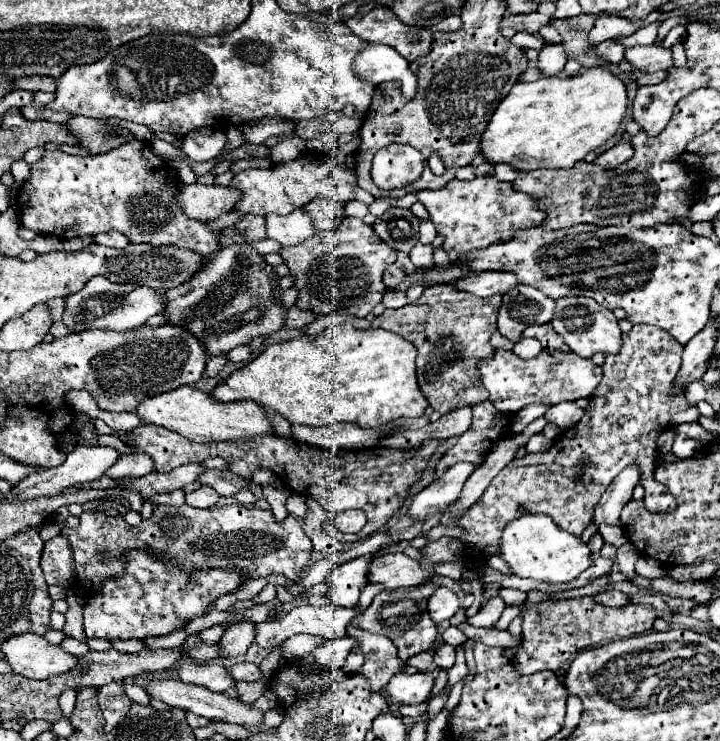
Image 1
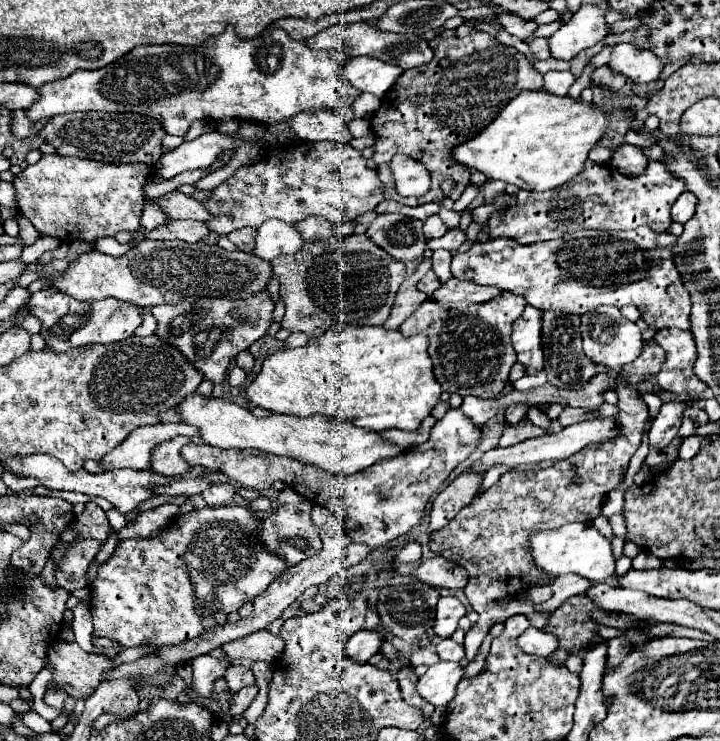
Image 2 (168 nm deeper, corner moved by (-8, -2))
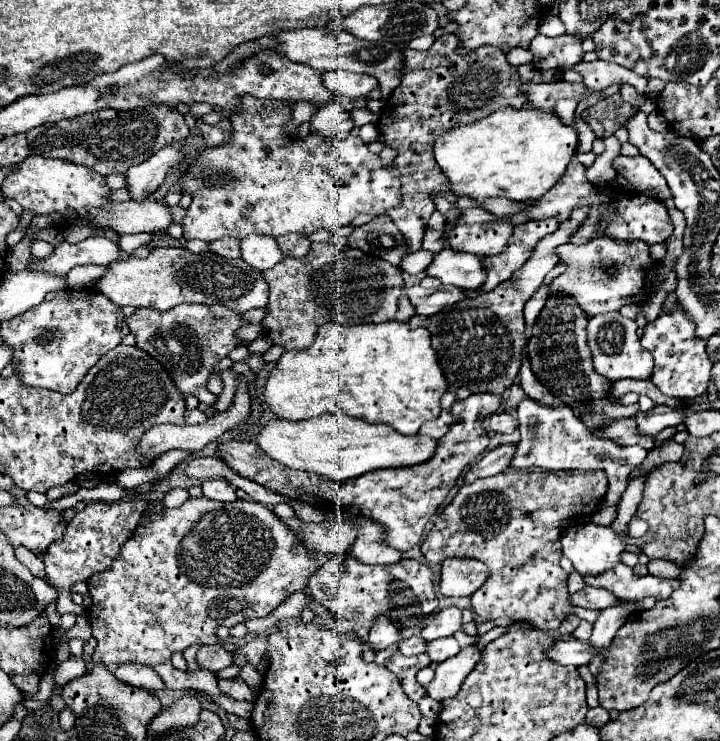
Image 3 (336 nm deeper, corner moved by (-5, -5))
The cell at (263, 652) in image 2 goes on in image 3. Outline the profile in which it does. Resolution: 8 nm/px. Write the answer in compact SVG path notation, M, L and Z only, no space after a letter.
M213 644L213 646L201 646L199 648L197 662L199 662L199 668L219 672L219 670L231 666L235 662L235 656L229 650L225 650L221 644Z

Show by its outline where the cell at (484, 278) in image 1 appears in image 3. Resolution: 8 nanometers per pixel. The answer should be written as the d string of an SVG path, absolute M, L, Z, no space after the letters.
M413 286L407 296L409 296L411 304L415 306L417 314L431 316L431 314L437 314L445 306L465 300L467 292L457 286L439 286L439 288L429 288L429 290L425 290L421 286Z

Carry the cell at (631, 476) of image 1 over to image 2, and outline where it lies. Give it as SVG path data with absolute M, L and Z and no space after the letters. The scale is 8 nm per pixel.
M678 395L676 401L664 403L650 429L650 445L656 445L658 449L668 445L678 435L684 409L702 407L702 403L704 403L702 399L692 397L692 395Z

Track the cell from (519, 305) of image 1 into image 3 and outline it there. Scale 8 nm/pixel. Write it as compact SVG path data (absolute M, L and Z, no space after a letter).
M523 346L523 352L521 352L521 368L519 368L519 384L521 388L525 390L525 394L533 400L539 400L547 406L553 406L555 404L555 398L549 394L549 390L533 376L531 372L531 364L529 364L529 356L527 356L527 346Z

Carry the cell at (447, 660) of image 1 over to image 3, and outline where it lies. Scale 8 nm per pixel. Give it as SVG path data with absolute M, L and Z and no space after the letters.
M453 636L449 638L439 638L439 640L433 640L433 642L427 642L427 656L433 660L433 662L443 662L455 654L459 654L459 644Z

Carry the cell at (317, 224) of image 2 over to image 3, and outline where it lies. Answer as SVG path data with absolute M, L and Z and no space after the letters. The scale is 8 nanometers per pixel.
M295 232L285 234L285 236L277 238L277 242L287 256L295 256L295 258L301 258L301 256L309 254L309 250L311 250L311 240L305 234L295 234Z

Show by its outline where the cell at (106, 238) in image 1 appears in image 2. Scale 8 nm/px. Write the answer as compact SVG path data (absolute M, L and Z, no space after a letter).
M148 201L148 203L144 205L144 215L142 215L140 231L138 231L138 235L136 235L132 241L134 241L134 243L138 243L138 241L146 239L144 235L146 235L146 233L150 233L152 229L156 229L158 225L162 225L164 221L166 221L166 215L156 207L155 202Z

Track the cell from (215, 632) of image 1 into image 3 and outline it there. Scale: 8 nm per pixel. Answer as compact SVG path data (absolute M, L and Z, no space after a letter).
M191 498L181 508L155 514L147 510L147 518L141 520L133 536L121 546L119 556L111 568L93 574L87 580L89 594L93 598L87 618L93 628L97 648L93 652L93 664L103 662L107 666L123 662L139 662L151 666L171 690L197 690L213 698L213 702L241 718L251 718L253 704L235 700L223 694L217 686L217 678L211 670L199 669L185 678L189 688L181 688L181 670L175 670L169 662L173 652L183 652L193 644L215 644L219 626L235 626L253 616L271 614L293 592L301 590L309 576L317 570L317 562L303 550L295 532L287 528L269 508L253 500L213 502L209 498Z

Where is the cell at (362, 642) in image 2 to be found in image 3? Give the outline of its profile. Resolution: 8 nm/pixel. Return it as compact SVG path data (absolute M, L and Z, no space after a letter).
M375 618L375 624L369 630L369 646L373 650L383 650L395 642L399 642L399 628L389 622L389 618Z

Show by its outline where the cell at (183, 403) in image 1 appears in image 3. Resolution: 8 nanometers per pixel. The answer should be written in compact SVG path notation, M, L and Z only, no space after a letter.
M321 414L299 422L275 418L261 428L255 442L269 458L295 470L327 476L335 482L347 482L379 468L401 468L425 462L437 446L437 440L427 436L403 436L391 426L367 424L347 414Z

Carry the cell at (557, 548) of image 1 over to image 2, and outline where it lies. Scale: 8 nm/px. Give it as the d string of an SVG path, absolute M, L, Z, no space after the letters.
M566 523L564 527L552 531L538 531L530 539L530 553L540 569L556 577L572 571L580 577L590 579L592 583L600 583L606 577L614 575L614 555L610 539L600 535L600 531L592 527L592 523Z

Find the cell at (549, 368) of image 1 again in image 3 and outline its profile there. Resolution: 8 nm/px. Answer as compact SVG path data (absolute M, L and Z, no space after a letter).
M507 412L493 414L489 418L489 426L491 426L491 430L495 430L499 434L511 434L511 432L515 432L515 416L507 414Z

